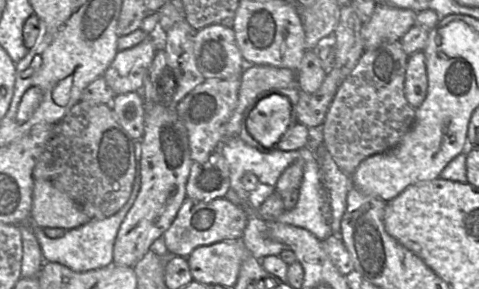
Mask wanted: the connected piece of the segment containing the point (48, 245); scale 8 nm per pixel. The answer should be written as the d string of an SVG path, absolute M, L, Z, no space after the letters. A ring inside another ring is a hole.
M134 142L134 152L136 160L135 180L131 195L125 205L114 215L102 220L90 220L88 223L74 229L67 230L62 237L55 239L49 238L44 233L44 228L36 225L31 218L25 222L31 227L42 251L45 262L60 263L73 271L85 272L89 270L106 267L113 263L113 251L115 239L119 228L127 213L133 206L141 188L141 159L142 142Z

